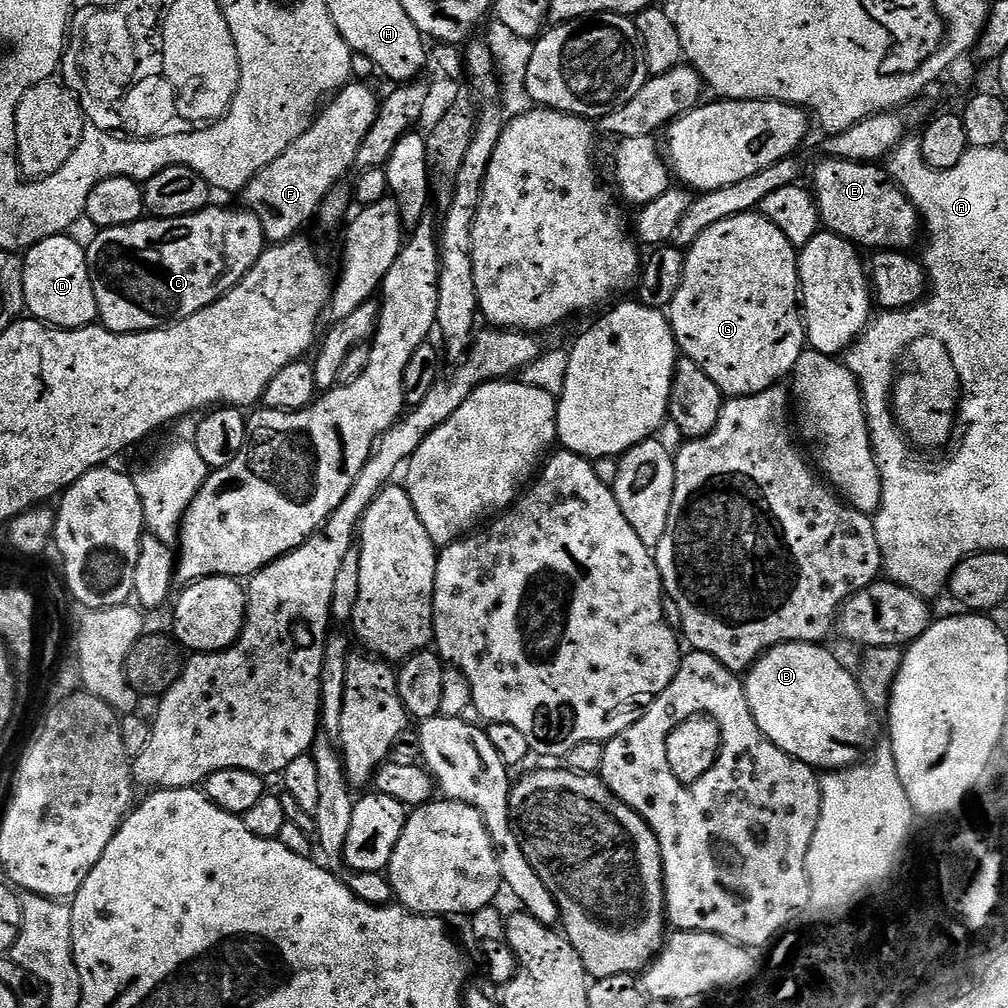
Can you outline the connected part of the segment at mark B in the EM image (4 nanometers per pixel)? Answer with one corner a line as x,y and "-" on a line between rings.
823,643
779,644
777,648
771,648
756,659
743,677
744,693
750,702
750,714
754,714
754,722
758,722
758,730
762,730
774,746
817,770
852,768
861,763
869,751
873,709
864,697
859,679
853,673
851,676
843,662
824,647
828,646

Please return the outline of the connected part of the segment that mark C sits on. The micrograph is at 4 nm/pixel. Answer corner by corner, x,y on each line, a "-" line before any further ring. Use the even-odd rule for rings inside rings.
209,206
200,212
182,218
170,218
169,220
141,218
138,222
126,226
99,229
95,233
96,237
90,242
87,241
86,244
90,282
94,286
94,298
96,299
99,323
103,327
109,328
111,332
149,332
155,328
166,328
169,324
176,324
179,320
190,318
194,314
198,314
198,310
210,306
216,300
221,300
231,288
238,286
240,279
256,265
258,258
263,254
266,247
262,222
258,222
258,218
250,211
239,211
235,212
232,208

